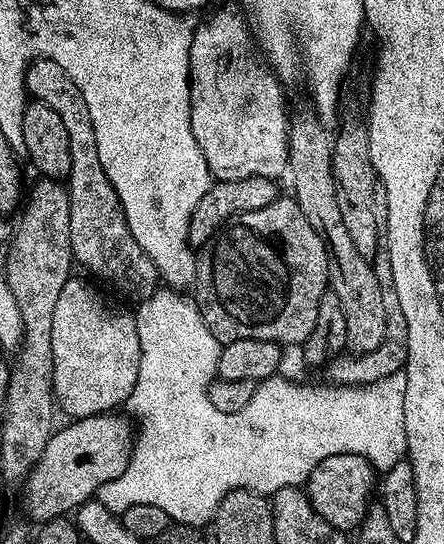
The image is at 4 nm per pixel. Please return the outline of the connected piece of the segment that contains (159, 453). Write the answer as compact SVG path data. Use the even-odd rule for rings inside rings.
M156 289L153 296L142 299L138 303L139 310L134 311L137 336L140 337L140 367L137 368L136 386L125 406L135 413L137 433L125 472L99 489L97 500L105 504L105 508L120 516L135 504L157 505L178 525L203 528L206 522L208 525L212 521L213 507L230 490L252 490L273 496L286 486L302 487L313 468L329 456L365 456L379 472L385 472L407 458L407 376L403 372L364 386L306 386L303 382L290 382L284 376L265 378L256 385L253 400L249 400L241 412L226 414L213 408L209 393L212 375L207 375L205 367L191 363L191 342L195 346L212 345L215 342L213 332L209 332L198 305L190 297L187 299L183 294L163 289Z

